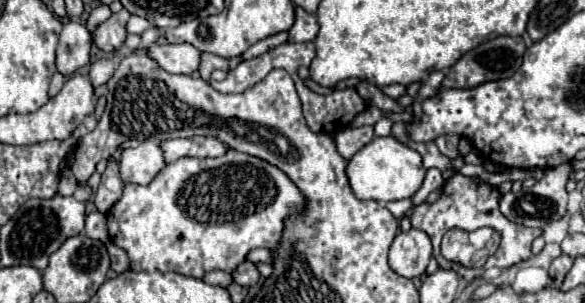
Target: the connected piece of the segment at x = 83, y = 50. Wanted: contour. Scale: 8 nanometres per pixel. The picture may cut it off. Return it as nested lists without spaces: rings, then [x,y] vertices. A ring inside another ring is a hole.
[[[67,22],[59,34],[57,70],[63,76],[75,74],[81,66],[89,64],[91,32],[77,22]]]

